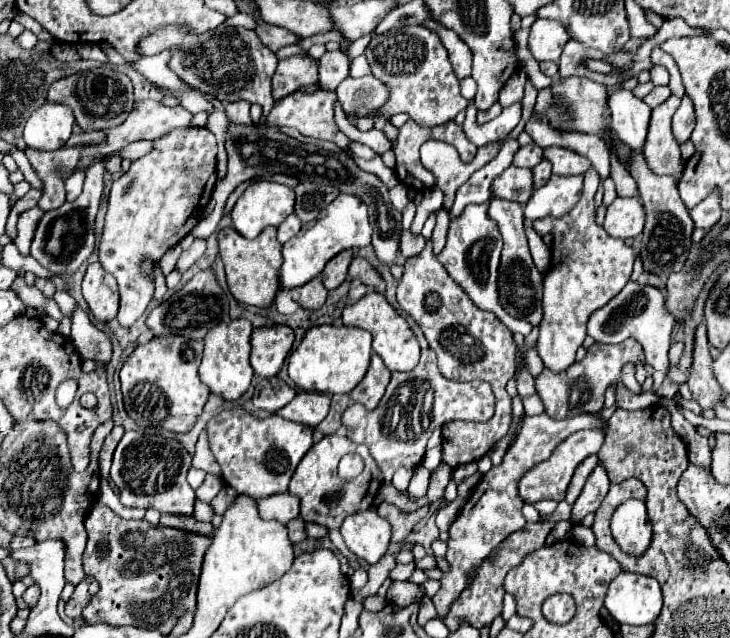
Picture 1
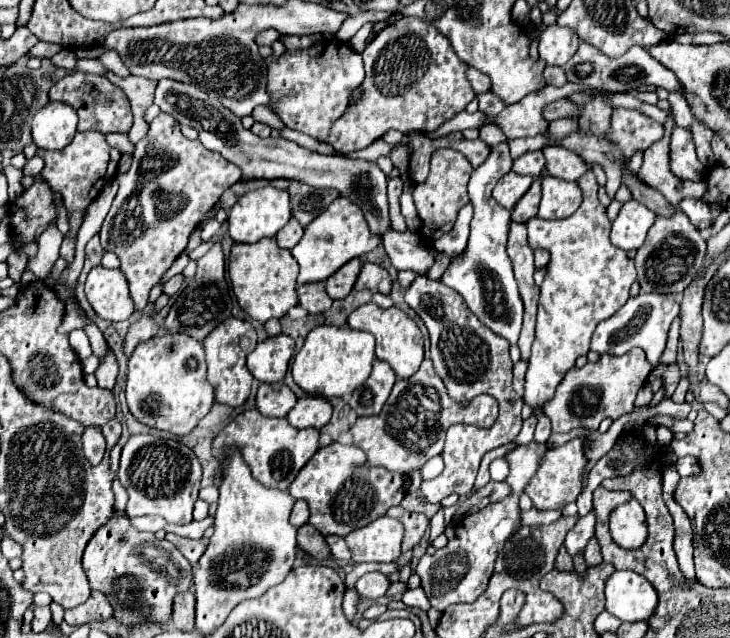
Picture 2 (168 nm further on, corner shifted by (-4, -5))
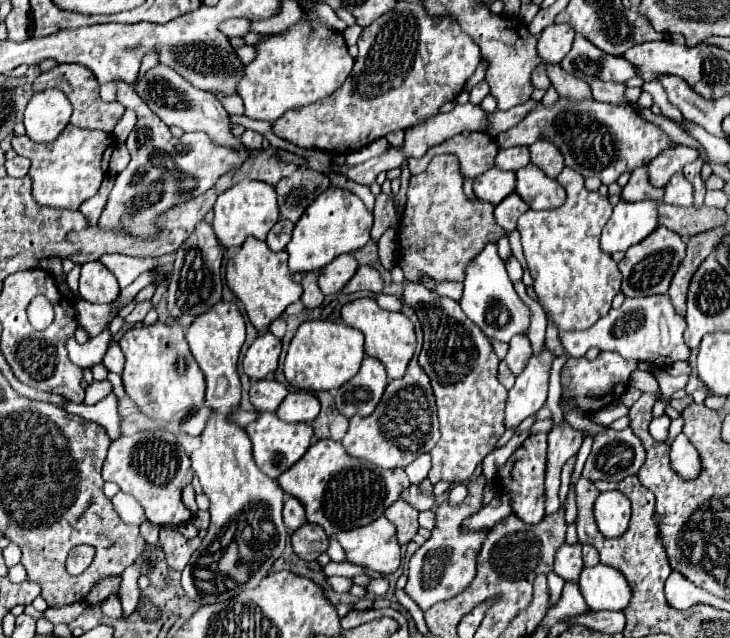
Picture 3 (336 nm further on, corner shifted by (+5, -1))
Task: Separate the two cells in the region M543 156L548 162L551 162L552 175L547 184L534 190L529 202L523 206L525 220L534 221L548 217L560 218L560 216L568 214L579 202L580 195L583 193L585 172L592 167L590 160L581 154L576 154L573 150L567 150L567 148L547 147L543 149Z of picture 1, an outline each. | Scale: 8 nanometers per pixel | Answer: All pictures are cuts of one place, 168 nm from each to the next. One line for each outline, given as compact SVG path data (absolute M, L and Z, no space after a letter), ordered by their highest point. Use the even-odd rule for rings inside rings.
M547 147L543 149L543 156L548 162L551 162L552 175L585 175L585 172L592 167L590 160L567 148Z
M551 175L547 184L536 188L531 199L523 206L524 219L560 218L568 214L583 193L584 175Z

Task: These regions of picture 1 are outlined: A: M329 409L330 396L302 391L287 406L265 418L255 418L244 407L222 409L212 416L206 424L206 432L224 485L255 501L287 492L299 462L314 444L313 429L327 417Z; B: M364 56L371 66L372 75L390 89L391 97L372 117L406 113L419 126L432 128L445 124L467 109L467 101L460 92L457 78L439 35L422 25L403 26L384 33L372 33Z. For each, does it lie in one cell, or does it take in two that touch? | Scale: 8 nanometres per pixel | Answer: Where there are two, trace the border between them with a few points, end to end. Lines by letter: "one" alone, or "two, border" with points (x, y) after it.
A: two, border (276, 413), (298, 423), (304, 423), (312, 429)
B: one

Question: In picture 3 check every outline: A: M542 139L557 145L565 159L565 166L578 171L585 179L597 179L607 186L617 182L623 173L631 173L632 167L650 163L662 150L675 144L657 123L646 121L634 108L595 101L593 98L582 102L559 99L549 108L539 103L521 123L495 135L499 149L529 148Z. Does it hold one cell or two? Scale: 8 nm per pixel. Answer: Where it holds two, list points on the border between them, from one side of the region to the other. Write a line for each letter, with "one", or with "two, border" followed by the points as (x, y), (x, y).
A: one

